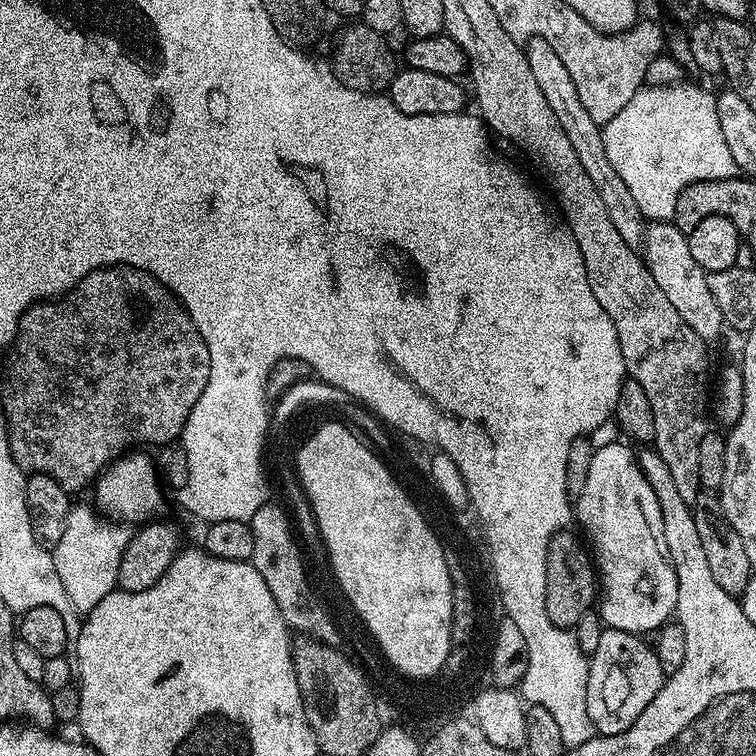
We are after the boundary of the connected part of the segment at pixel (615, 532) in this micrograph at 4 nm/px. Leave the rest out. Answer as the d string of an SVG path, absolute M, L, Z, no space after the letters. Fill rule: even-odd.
M624 444L599 445L593 451L586 486L574 500L574 520L584 527L594 557L601 621L614 630L652 634L673 619L678 578L670 562L658 498L646 482L634 452L632 456L629 445Z

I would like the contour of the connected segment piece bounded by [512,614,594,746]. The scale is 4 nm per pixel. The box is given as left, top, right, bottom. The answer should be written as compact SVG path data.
M538 614L538 620L530 620L526 626L520 625L520 616L512 621L518 630L522 630L522 638L526 638L528 665L526 674L520 679L518 692L531 706L542 706L550 710L550 715L562 733L565 746L575 746L591 740L594 735L592 719L586 710L586 686L588 679L589 657L582 654L576 641L575 631L559 628L554 638L546 638L544 618Z

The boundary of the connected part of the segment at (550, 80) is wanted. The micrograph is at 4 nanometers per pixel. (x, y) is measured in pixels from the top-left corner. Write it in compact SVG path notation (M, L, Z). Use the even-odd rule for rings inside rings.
M533 36L527 41L526 51L530 62L530 74L534 74L542 94L546 94L546 102L550 102L550 110L558 114L558 122L566 138L570 138L570 146L574 146L574 154L578 154L578 162L582 162L582 170L586 170L590 182L594 182L594 190L598 190L598 198L602 198L602 206L606 206L606 214L610 214L610 222L614 222L618 234L622 234L622 238L630 247L639 249L644 242L646 218L638 202L634 202L634 194L630 194L626 182L622 182L618 170L610 166L610 158L606 158L601 125L596 124L594 118L590 118L590 114L586 114L586 106L582 106L582 98L578 98L578 90L574 90L570 70L566 70L562 58L558 58L554 46L550 46L550 42L542 38Z

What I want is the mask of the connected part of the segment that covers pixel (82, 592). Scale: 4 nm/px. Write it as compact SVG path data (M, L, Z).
M75 505L67 516L65 533L52 551L52 561L76 610L87 614L106 596L115 591L122 553L132 537L131 527L121 521L113 521L97 514L95 509Z

